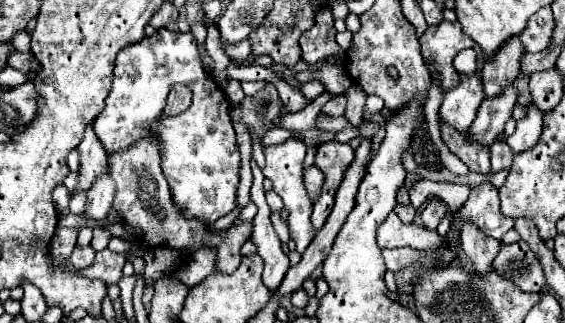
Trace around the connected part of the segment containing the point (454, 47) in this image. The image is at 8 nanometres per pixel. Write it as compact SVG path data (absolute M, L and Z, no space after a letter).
M442 21L440 25L432 25L426 29L426 33L420 39L422 55L426 59L426 65L430 71L440 73L440 83L444 89L450 89L458 83L458 73L452 65L454 57L468 47L474 47L474 43L468 39L468 35L462 33L462 27L458 21Z

